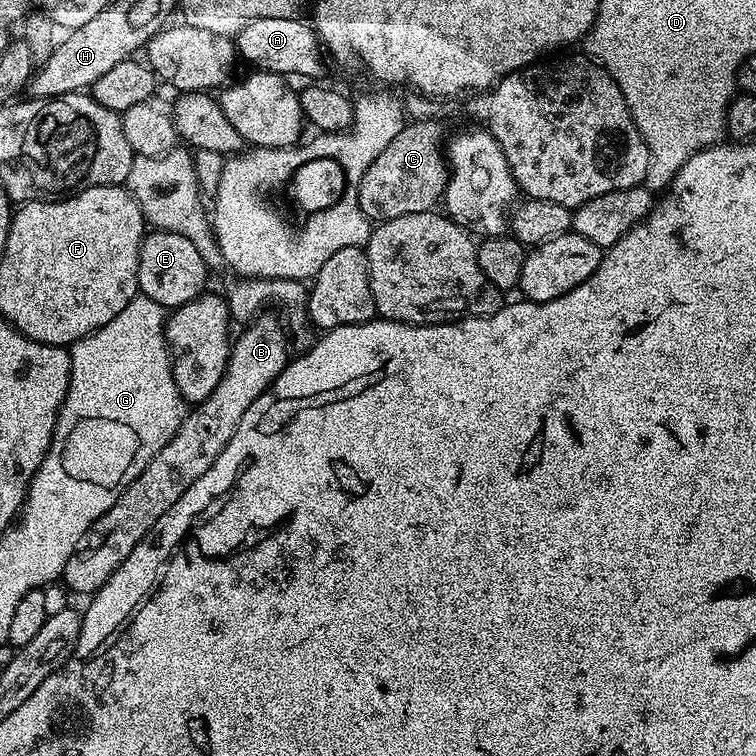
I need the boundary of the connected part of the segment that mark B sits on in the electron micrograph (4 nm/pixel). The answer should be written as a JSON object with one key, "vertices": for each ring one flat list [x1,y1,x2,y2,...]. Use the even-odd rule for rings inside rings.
{"vertices":[[252,322,243,330,240,337,233,339,228,354,228,369,222,374,218,386,214,386,214,394,200,404,195,405,185,415,182,426,178,426,178,434,150,458,146,470,98,518,88,527,88,532,82,534,82,542,70,554,70,562,66,562,66,570,62,577,72,592,81,592,84,598,91,597,103,584,130,558,130,550,150,534,154,522,214,466,214,458,226,450,226,442,234,438,234,430,238,430,238,422,242,422,242,414,250,410,250,406,265,390,280,376,280,371,290,363,288,356,288,342,290,336,283,328,271,328,268,324]]}

